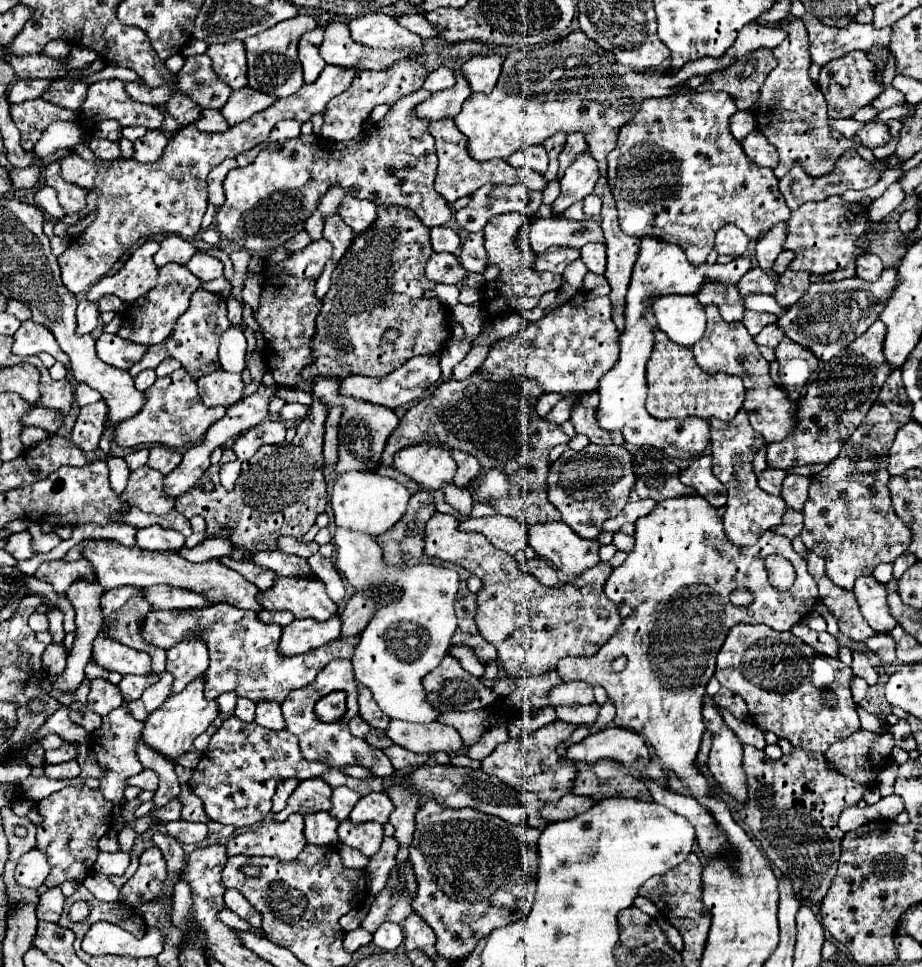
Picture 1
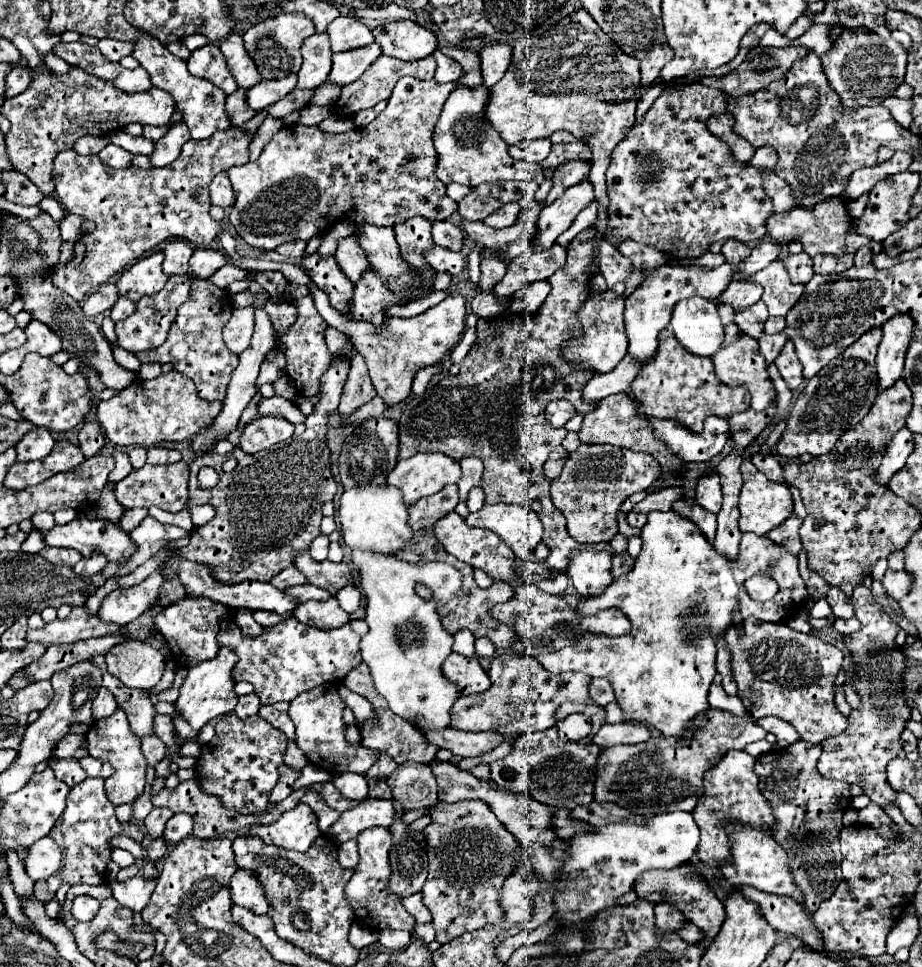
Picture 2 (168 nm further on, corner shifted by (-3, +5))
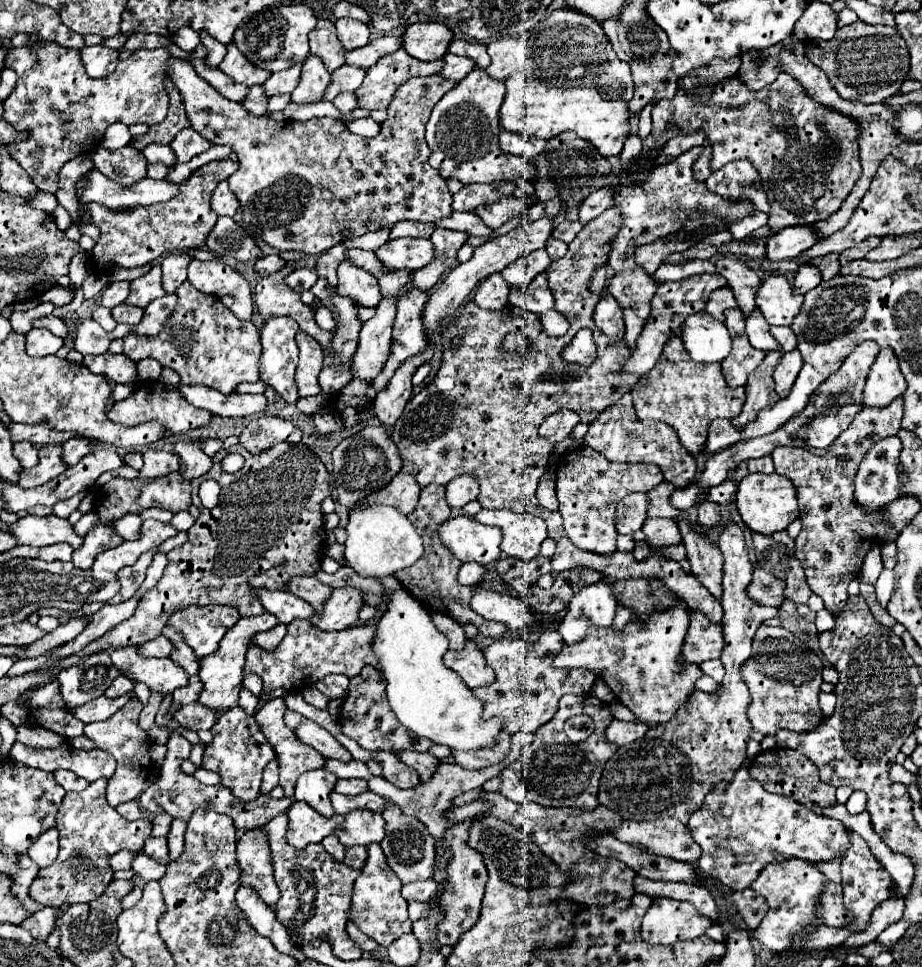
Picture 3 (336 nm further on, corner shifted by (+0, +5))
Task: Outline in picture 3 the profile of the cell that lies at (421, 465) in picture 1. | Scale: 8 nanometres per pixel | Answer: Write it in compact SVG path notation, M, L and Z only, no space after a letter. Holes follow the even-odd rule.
M401 471L397 477L393 477L389 485L379 489L377 493L371 493L361 503L385 503L409 515L417 507L419 493L421 493L421 487L417 485L417 479L411 473Z

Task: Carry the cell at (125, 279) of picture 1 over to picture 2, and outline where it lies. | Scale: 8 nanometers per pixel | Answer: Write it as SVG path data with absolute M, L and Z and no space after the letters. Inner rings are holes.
M152 253L124 271L116 283L118 293L138 303L144 295L154 295L164 289L168 277L162 273L164 253Z

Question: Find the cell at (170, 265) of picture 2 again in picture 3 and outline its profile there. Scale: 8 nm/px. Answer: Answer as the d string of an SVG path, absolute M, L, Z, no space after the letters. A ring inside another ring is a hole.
M177 251L165 255L161 269L163 269L163 289L167 293L175 293L177 287L187 279L187 265L191 255L187 251Z

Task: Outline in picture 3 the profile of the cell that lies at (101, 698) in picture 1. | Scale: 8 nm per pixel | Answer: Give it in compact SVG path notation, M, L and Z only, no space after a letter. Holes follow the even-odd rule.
M105 695L81 705L79 709L75 709L75 717L81 719L83 723L93 723L93 721L105 721L109 719L115 711L119 711L131 697L129 695L121 695L117 699L109 699Z

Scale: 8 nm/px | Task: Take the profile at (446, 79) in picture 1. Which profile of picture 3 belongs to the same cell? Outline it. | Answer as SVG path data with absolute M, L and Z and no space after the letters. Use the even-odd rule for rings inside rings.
M447 53L443 57L443 61L445 61L445 67L443 67L441 75L445 79L451 79L451 81L461 81L475 67L475 63L469 61L467 57L457 57L457 55L451 55L451 53Z

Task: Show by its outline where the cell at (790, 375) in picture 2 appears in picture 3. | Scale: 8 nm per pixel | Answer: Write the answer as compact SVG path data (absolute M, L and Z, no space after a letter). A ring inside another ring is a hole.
M793 349L789 353L783 353L783 359L775 367L775 373L773 373L775 391L777 391L777 395L781 399L789 395L799 371L801 371L801 365L803 365L803 359L801 359L801 353L797 349Z

